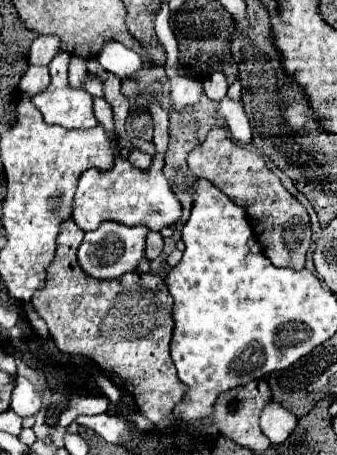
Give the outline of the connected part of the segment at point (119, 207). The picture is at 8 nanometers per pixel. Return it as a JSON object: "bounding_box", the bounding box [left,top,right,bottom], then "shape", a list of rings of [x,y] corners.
{"bounding_box":[73,94,181,232],"shape":[[[143,94],[141,100],[153,102],[153,104],[145,104],[145,106],[149,108],[154,120],[152,141],[157,146],[159,154],[155,156],[153,166],[145,172],[131,172],[131,164],[127,160],[123,160],[121,156],[117,156],[115,166],[109,172],[101,172],[101,170],[93,168],[93,170],[87,170],[79,178],[79,188],[77,188],[75,202],[73,202],[73,222],[85,232],[95,230],[103,222],[119,222],[125,226],[147,226],[149,230],[159,232],[161,228],[171,226],[181,218],[181,204],[179,204],[177,196],[171,192],[169,182],[161,172],[163,154],[167,152],[167,144],[169,144],[169,111],[163,109],[159,102],[155,102],[153,96],[149,96],[149,94]]]}

